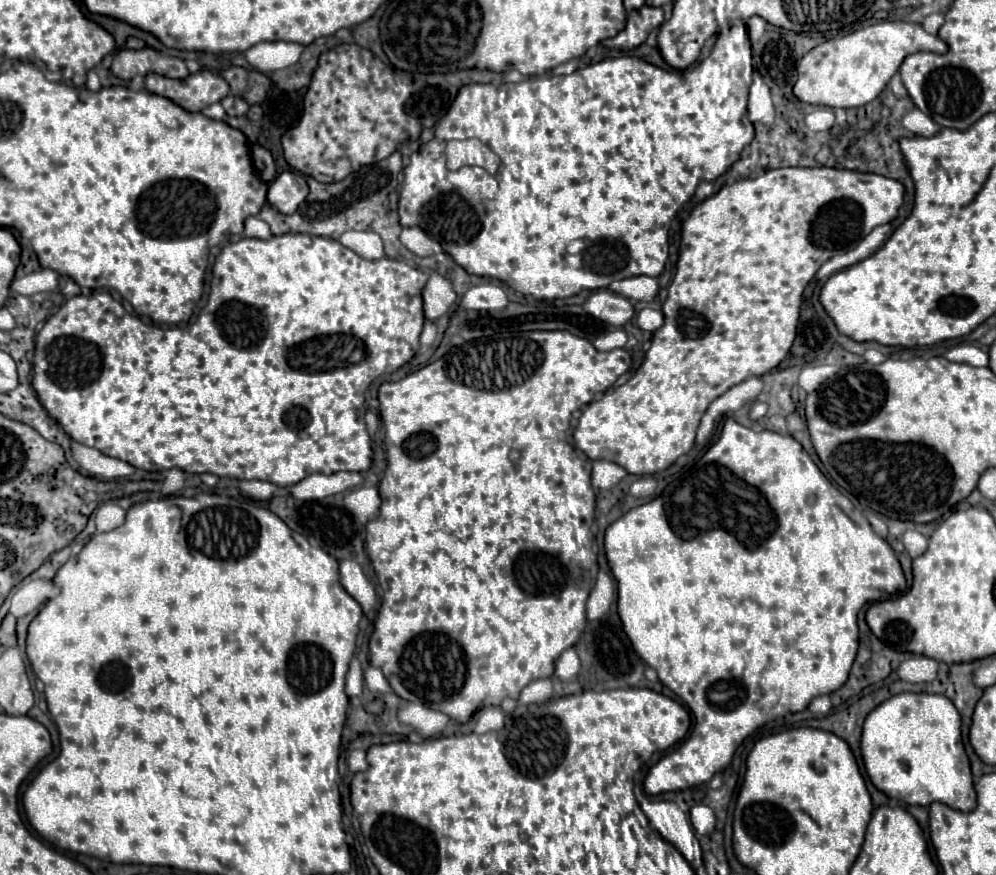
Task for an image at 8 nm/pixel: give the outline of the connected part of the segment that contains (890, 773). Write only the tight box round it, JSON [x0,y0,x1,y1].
[861,692,977,812]

